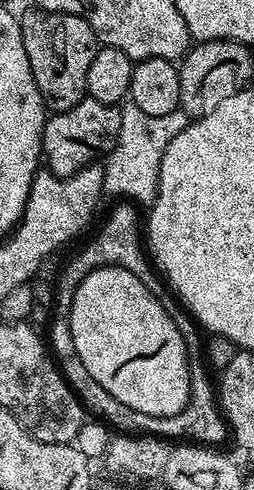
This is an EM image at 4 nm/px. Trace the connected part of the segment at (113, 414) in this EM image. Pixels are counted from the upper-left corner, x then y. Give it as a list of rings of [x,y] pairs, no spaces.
[[[54,315],[52,319],[51,336],[49,344],[56,357],[65,352],[65,357],[59,360],[59,369],[65,375],[65,380],[69,387],[77,394],[81,400],[81,405],[85,407],[90,415],[98,414],[105,422],[110,422],[117,432],[132,432],[137,436],[156,436],[162,440],[177,438],[173,440],[192,440],[194,443],[201,444],[201,434],[197,434],[197,378],[211,378],[210,371],[204,365],[200,366],[197,360],[190,361],[189,364],[189,402],[180,414],[175,416],[147,416],[147,412],[135,412],[135,408],[127,408],[127,404],[119,404],[119,400],[110,398],[103,384],[83,368],[83,360],[75,352],[75,340],[71,340],[71,328],[69,318],[65,315]]]

